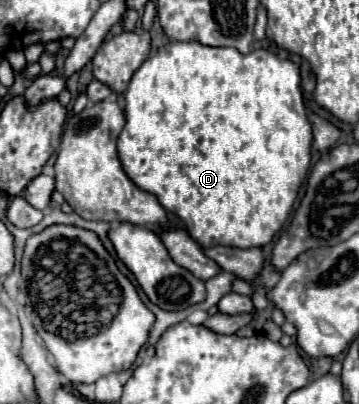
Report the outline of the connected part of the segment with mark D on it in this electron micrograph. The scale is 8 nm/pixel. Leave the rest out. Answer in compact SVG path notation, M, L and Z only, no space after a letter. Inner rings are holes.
M168 42L156 54L152 54L132 76L126 88L126 124L118 136L118 156L124 166L124 172L130 180L146 192L152 192L158 202L170 212L176 214L188 228L188 234L200 242L204 248L212 244L230 244L236 248L252 248L268 244L280 226L286 222L292 204L298 196L298 186L306 178L310 168L310 144L312 144L312 126L306 120L306 108L302 102L302 84L300 84L300 64L280 58L270 50L252 50L240 54L236 48L226 46L204 46L200 42Z

